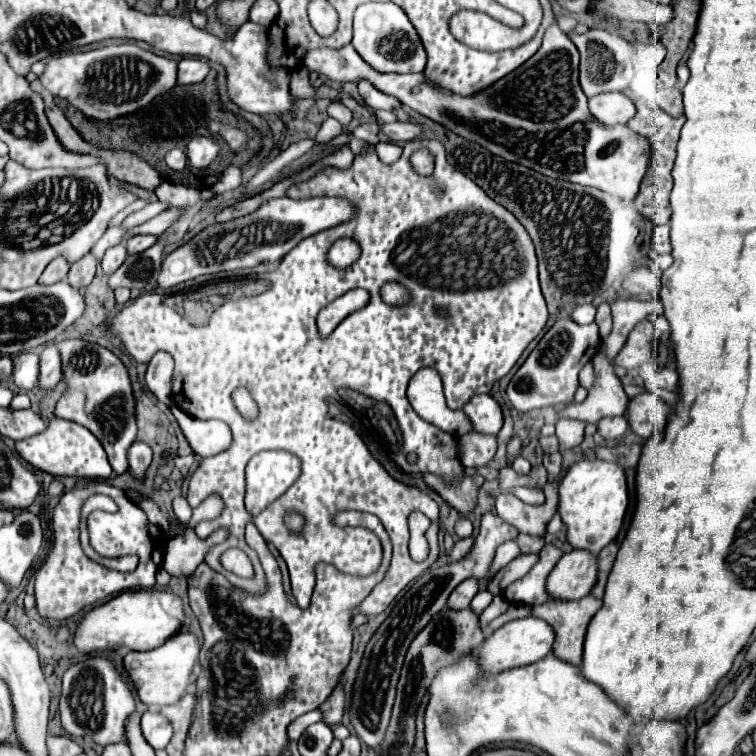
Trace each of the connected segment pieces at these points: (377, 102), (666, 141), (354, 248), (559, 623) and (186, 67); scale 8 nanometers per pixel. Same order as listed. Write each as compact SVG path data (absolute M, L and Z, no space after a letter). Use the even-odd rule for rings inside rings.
M360 80L358 82L358 92L364 98L366 104L370 104L372 108L382 108L382 110L394 110L400 106L400 102L380 90L376 90L368 80Z
M638 102L638 104L640 104L638 112L628 122L628 126L650 140L650 144L652 144L652 158L650 158L648 174L646 174L646 178L640 184L640 194L636 196L634 208L640 214L652 218L654 224L668 224L670 222L670 192L672 192L672 174L670 172L672 172L672 166L674 166L676 144L678 144L678 138L680 138L680 128L684 124L684 116L682 118L670 118L658 106L650 108L644 102Z
M344 238L344 240L334 242L332 250L328 252L328 262L330 262L332 266L336 266L336 268L346 268L346 266L350 266L352 262L356 262L356 256L360 256L358 244L356 244L354 240Z
M586 596L580 600L550 600L546 604L534 606L532 614L556 626L556 646L552 652L558 658L564 658L564 662L580 666L586 628L600 608L600 598Z
M182 58L178 64L178 84L202 82L210 72L208 62L198 58Z

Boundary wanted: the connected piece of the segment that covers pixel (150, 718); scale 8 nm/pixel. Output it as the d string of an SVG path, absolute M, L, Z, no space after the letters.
M146 710L142 714L142 734L152 748L166 748L172 738L172 724L160 712Z

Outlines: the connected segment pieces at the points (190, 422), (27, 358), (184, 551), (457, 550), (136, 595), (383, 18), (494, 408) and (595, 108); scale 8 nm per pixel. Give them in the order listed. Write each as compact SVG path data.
M178 406L170 408L172 414L176 416L184 436L188 438L194 454L198 454L200 458L208 458L208 456L216 456L218 452L226 450L226 438L224 434L230 434L228 424L220 422L220 420L198 420L186 412L182 412Z
M22 352L14 358L14 384L22 390L32 390L38 386L40 378L40 356L38 352Z
M188 528L184 534L180 534L178 538L169 539L167 545L165 544L162 568L170 574L188 578L188 574L192 574L192 570L204 560L206 552L214 544L221 543L226 538L227 531L224 529L216 531L206 540L202 540L194 534L194 530Z
M462 538L462 540L458 540L456 544L454 544L454 548L450 550L450 560L452 562L456 562L456 560L462 560L468 552L470 552L470 548L472 548L472 538Z
M128 590L90 610L80 622L74 644L80 652L96 650L152 650L172 638L184 624L186 610L178 594L162 590Z
M366 2L354 12L354 38L356 52L378 72L424 72L426 50L422 40L408 20L408 14L392 2Z
M472 396L468 404L464 404L464 414L472 422L472 430L478 434L498 434L502 428L502 410L492 396Z
M606 92L590 98L590 110L602 124L626 124L634 116L634 102L624 92Z

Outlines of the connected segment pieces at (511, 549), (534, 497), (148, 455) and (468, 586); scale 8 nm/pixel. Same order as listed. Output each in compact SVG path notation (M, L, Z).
M516 538L504 542L504 544L498 548L498 552L496 552L496 566L492 566L492 576L494 576L500 568L504 568L508 562L512 562L516 556L520 556L520 554L522 554L522 552L520 552L520 546L518 546Z
M510 488L506 492L514 494L516 498L520 498L526 504L542 504L544 502L544 494L540 490L534 490L534 488Z
M136 440L128 450L128 472L142 480L146 476L148 466L152 464L153 452L152 449L145 443Z
M468 578L464 582L460 582L454 592L450 594L448 598L448 606L452 606L454 610L462 610L462 608L468 608L472 598L476 596L478 592L478 580L476 578Z

